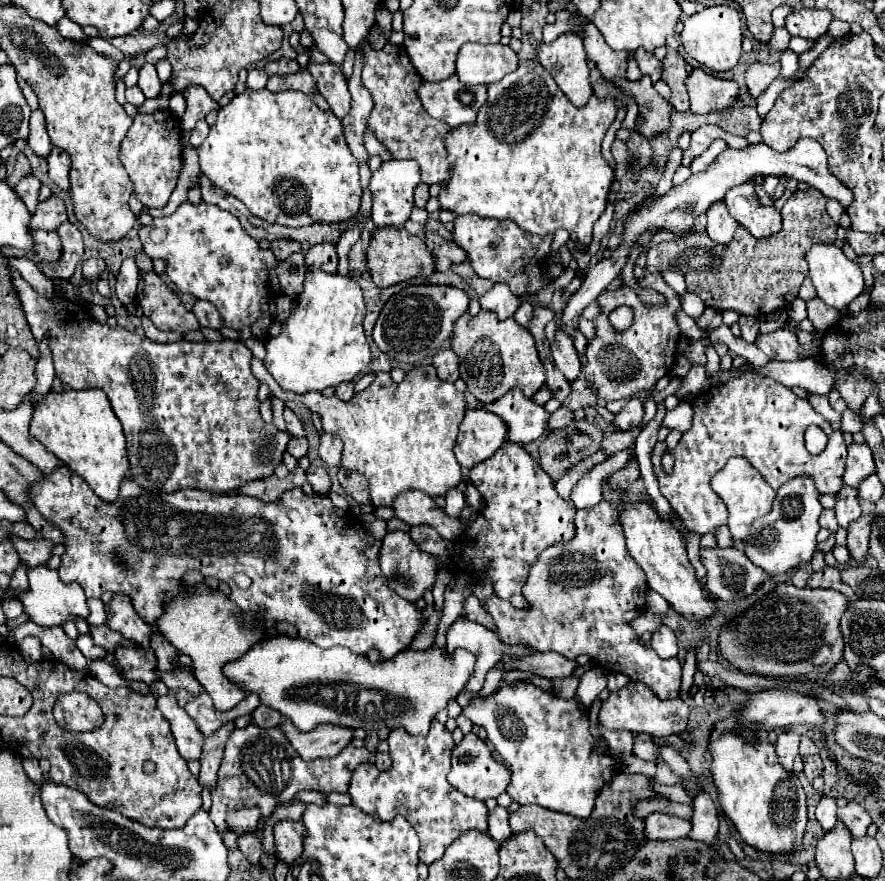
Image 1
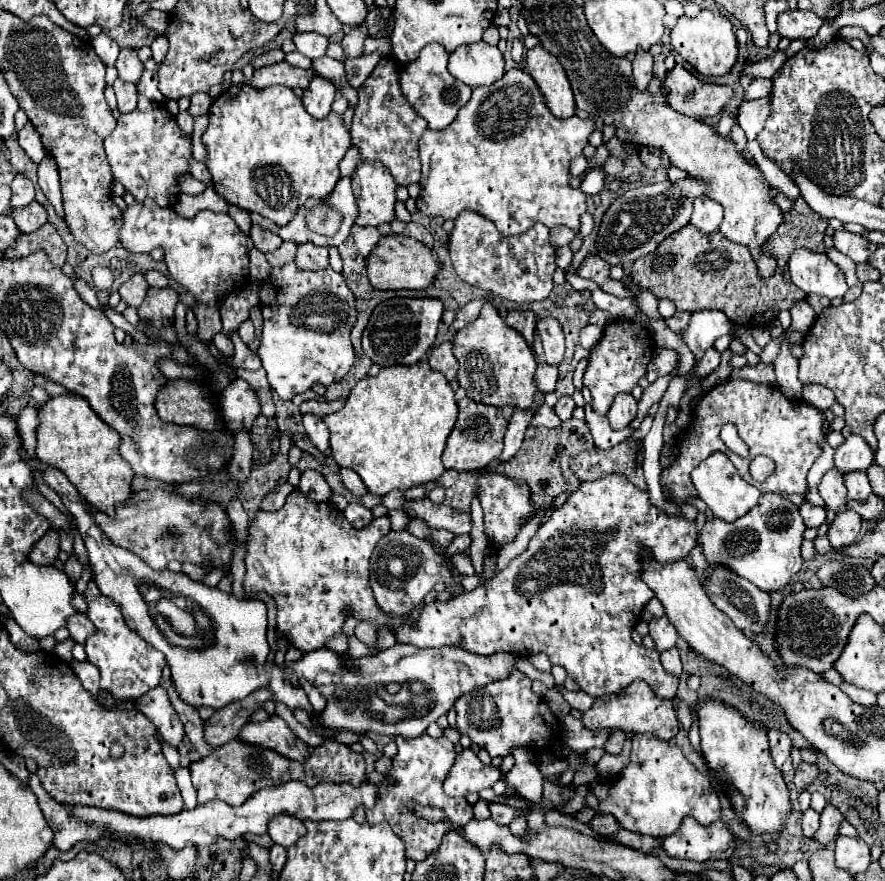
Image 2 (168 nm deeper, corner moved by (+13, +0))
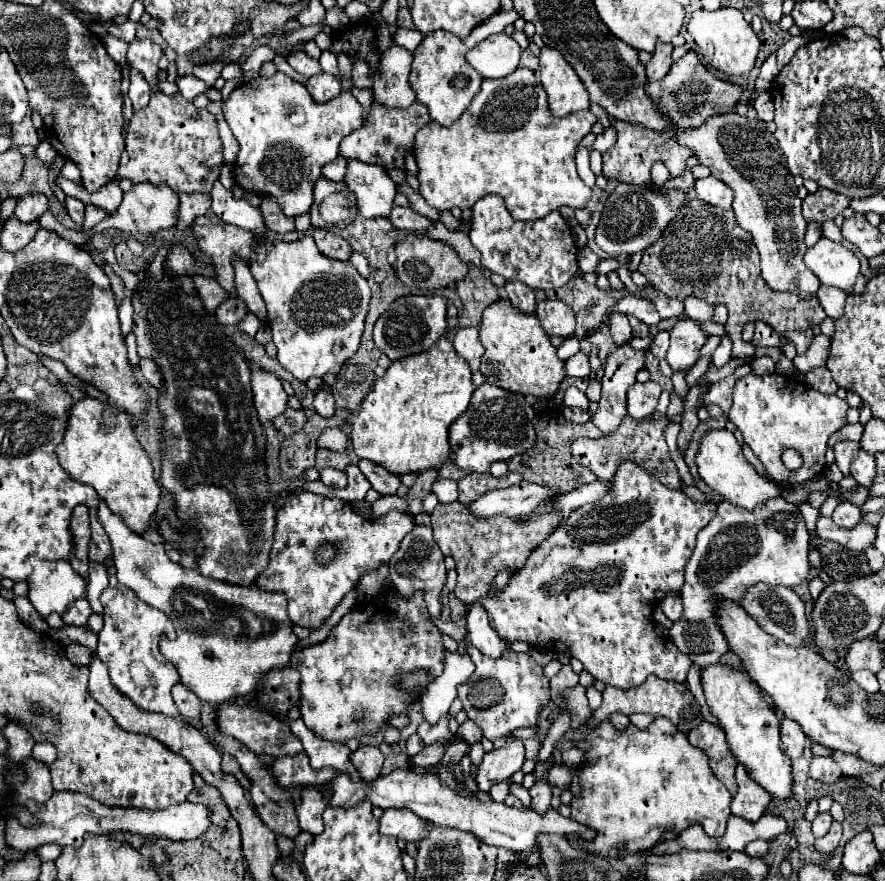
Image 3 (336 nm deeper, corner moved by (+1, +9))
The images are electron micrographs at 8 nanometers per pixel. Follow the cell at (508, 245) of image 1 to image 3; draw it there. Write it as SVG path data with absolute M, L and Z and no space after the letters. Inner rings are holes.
M489 194L475 202L471 216L469 238L481 252L481 266L503 276L505 280L519 280L533 290L555 290L567 284L577 268L577 246L571 230L559 212L549 212L545 218L533 222L513 220L505 202L497 194Z

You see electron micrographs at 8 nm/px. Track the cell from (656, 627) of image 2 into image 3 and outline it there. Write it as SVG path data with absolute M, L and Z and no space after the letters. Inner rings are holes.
M667 592L667 596L661 600L661 608L671 622L679 620L679 616L683 612L683 602L679 600L679 592Z

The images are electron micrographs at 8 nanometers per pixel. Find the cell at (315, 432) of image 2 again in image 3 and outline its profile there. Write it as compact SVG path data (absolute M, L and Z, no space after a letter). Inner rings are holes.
M319 390L315 394L315 402L313 402L315 410L323 416L323 418L329 418L333 412L335 412L335 402L333 402L333 394L327 392L327 390Z

